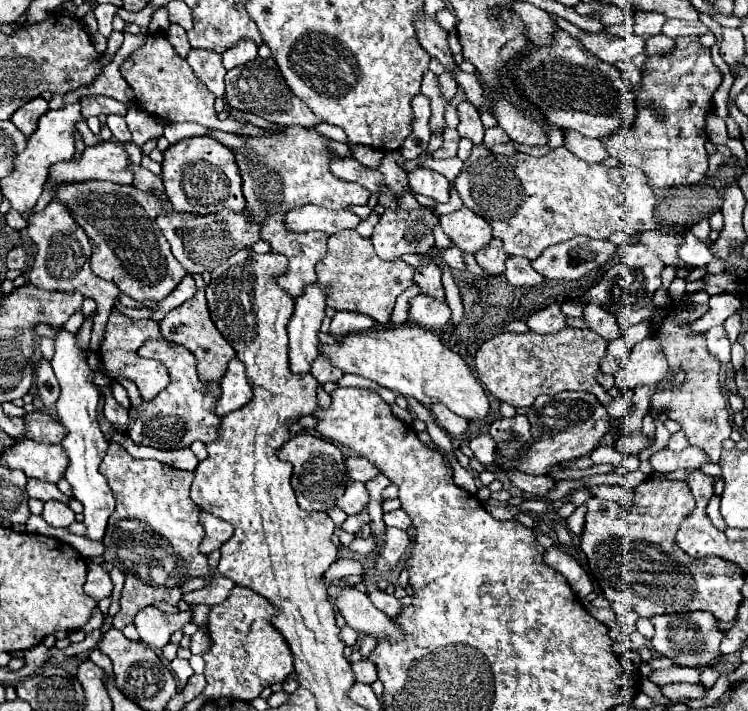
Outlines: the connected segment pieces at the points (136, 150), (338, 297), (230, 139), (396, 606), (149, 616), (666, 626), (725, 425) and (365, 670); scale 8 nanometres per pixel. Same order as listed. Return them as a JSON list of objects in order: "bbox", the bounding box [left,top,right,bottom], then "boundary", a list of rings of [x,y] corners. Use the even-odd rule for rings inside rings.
[{"bbox":[124,142,146,172],"boundary":[[[128,142],[128,144],[124,144],[124,148],[126,148],[128,156],[130,156],[130,168],[132,168],[132,172],[146,170],[146,168],[142,168],[142,166],[140,166],[140,160],[142,160],[142,150],[140,150],[140,146],[136,146],[136,144]]]},{"bbox":[316,230,414,324],"boundary":[[[340,230],[328,240],[328,254],[316,266],[318,284],[326,288],[326,306],[334,310],[362,312],[374,318],[378,324],[388,324],[396,298],[414,282],[414,268],[402,260],[384,262],[376,256],[370,238],[362,238],[356,230]]]},{"bbox":[206,130,246,150],"boundary":[[[210,130],[206,136],[210,138],[215,138],[220,143],[229,147],[232,150],[242,150],[244,148],[244,142],[246,138],[243,135],[236,133],[227,133],[220,130]]]},{"bbox":[368,590,402,616],"boundary":[[[374,590],[374,592],[370,592],[368,594],[368,598],[372,600],[372,604],[376,606],[376,608],[380,608],[384,614],[388,614],[388,616],[398,616],[400,614],[400,610],[402,610],[402,604],[400,604],[400,600],[398,598],[394,598],[392,594],[386,594],[386,592],[382,592],[382,590]]]},{"bbox":[134,604,194,650],"boundary":[[[192,604],[186,612],[176,612],[176,614],[162,612],[156,606],[146,606],[144,610],[140,610],[134,618],[134,624],[138,628],[142,642],[152,650],[164,648],[170,642],[170,636],[176,630],[182,630],[182,626],[190,622],[194,606]]]},{"bbox":[652,612,720,668],"boundary":[[[692,612],[692,614],[664,614],[654,616],[652,624],[656,628],[656,636],[652,638],[652,646],[660,656],[666,656],[674,662],[674,666],[690,666],[702,668],[714,664],[720,656],[720,630],[718,622],[710,612]]]},{"bbox":[650,300,732,462],"boundary":[[[670,300],[664,306],[656,304],[652,306],[654,314],[650,316],[650,326],[654,330],[654,336],[660,336],[660,350],[668,360],[668,376],[660,382],[660,386],[668,386],[674,372],[678,370],[686,372],[682,384],[662,388],[660,392],[652,394],[650,398],[652,410],[666,414],[670,420],[676,420],[682,426],[682,432],[686,434],[688,442],[692,446],[702,448],[712,458],[712,462],[718,462],[722,452],[722,442],[728,440],[732,432],[732,416],[720,386],[720,360],[708,352],[706,336],[696,334],[692,330],[692,322],[704,316],[708,312],[708,306],[688,304],[680,300]]]},{"bbox":[352,660,378,684],"boundary":[[[360,660],[360,662],[354,662],[352,664],[352,670],[356,674],[356,680],[362,682],[362,684],[372,684],[378,674],[376,674],[376,664],[372,664],[370,660]]]}]

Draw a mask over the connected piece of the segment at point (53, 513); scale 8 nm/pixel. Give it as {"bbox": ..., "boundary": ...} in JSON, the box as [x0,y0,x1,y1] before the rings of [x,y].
{"bbox":[42,500,74,528],"boundary":[[[48,500],[44,504],[42,518],[46,520],[46,524],[50,524],[54,528],[68,528],[74,522],[74,512],[58,500]]]}

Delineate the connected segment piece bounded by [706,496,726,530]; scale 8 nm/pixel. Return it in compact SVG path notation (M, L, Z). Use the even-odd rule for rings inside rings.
M712 496L712 500L710 500L708 506L706 506L706 514L708 514L708 518L712 520L712 524L716 524L716 528L726 530L724 518L720 516L720 498L718 498L718 496Z

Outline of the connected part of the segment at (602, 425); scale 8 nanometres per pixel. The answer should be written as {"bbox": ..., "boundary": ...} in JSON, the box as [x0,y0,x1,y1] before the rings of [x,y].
{"bbox":[516,392,610,476],"boundary":[[[560,392],[554,396],[538,396],[526,416],[530,420],[534,444],[516,462],[516,468],[532,476],[548,474],[548,470],[556,464],[566,464],[586,456],[610,430],[610,418],[604,406],[586,392]]]}

